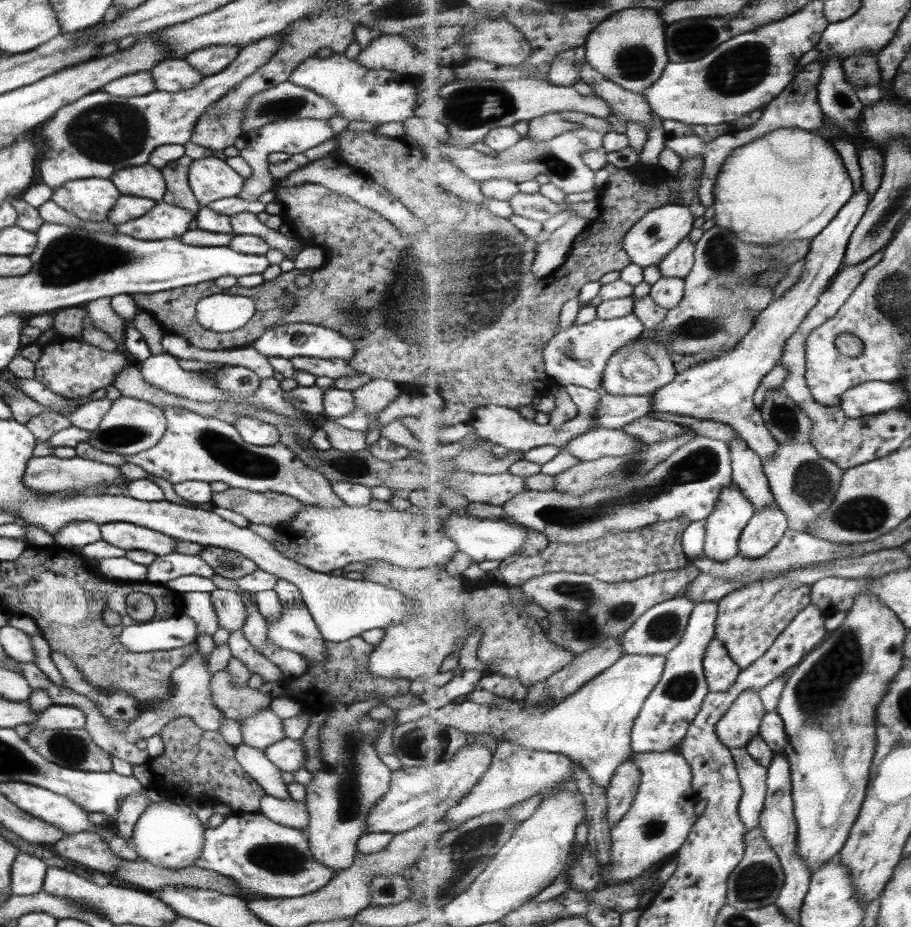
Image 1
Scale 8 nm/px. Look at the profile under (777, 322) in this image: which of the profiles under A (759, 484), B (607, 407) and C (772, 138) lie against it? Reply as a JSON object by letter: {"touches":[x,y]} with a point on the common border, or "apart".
{"A":{"touches":[751,448]},"B":{"touches":[652,402]},"C":{"touches":[844,206]}}

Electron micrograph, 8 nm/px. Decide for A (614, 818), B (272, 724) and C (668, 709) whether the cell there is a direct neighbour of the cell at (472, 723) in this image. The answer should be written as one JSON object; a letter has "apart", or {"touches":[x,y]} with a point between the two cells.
{"A":{"touches":[615,772]},"B":"apart","C":{"touches":[644,704]}}

